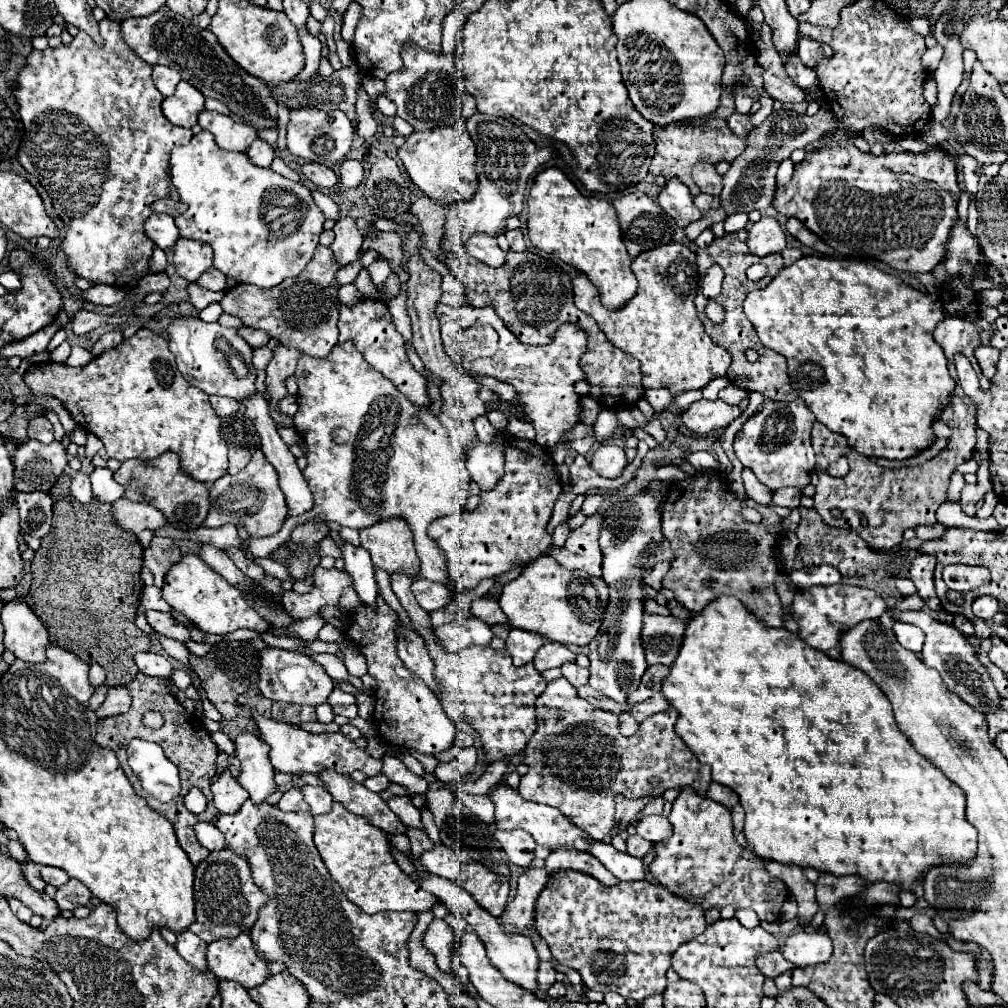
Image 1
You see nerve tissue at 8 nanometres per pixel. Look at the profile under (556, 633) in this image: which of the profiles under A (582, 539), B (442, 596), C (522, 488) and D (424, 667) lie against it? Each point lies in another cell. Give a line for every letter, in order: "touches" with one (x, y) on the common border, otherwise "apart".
A: touches (572, 569)
B: apart
C: touches (535, 559)
D: apart

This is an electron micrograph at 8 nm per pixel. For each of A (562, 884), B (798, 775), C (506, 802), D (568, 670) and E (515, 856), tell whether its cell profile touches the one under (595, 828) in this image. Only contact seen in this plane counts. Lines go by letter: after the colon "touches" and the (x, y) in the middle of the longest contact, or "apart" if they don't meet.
A: apart
B: touches (687, 745)
C: touches (558, 810)
D: touches (569, 681)
E: apart

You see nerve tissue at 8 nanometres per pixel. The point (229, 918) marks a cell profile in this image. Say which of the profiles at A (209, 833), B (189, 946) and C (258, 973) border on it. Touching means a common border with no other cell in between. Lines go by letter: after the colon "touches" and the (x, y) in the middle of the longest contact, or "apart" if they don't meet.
A: touches (217, 850)
B: touches (197, 935)
C: touches (227, 938)

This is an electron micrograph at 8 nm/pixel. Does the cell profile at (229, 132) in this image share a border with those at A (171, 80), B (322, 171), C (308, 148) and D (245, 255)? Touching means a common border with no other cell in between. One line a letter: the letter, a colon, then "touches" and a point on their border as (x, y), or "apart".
A: apart
B: apart
C: apart
D: touches (218, 145)

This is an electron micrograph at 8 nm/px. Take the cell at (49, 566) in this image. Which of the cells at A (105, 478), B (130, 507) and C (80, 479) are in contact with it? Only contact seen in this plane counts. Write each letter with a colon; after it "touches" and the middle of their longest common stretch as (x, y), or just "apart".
A: touches (102, 501)
B: touches (118, 525)
C: touches (73, 495)

